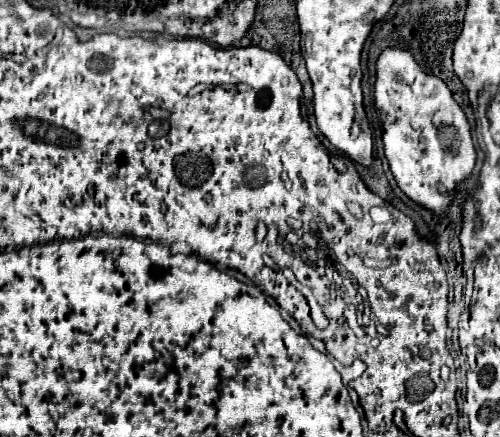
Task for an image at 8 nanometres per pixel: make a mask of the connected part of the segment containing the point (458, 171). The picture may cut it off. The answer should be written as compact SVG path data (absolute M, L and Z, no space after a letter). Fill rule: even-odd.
M388 46L376 60L376 84L374 84L374 106L382 126L384 154L390 164L390 170L402 188L402 192L414 202L426 206L438 216L444 216L448 204L452 202L450 192L458 186L460 180L468 178L476 164L476 150L470 136L470 124L456 104L450 88L444 80L426 74L414 56L406 48Z

